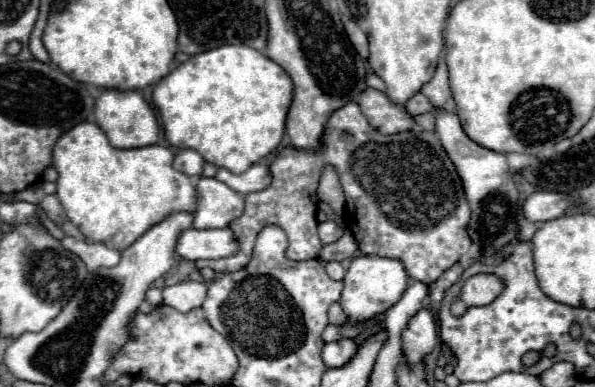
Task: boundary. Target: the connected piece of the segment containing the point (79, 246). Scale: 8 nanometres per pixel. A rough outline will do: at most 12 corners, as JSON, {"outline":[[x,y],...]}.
{"outline":[[62,238],[90,272],[116,266],[120,252],[88,240]]}

